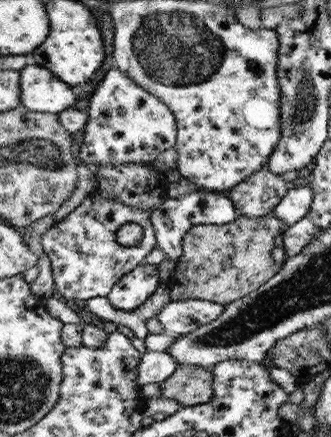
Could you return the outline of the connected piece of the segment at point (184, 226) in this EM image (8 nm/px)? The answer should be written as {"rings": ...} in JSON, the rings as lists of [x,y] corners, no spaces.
{"rings":[[[200,189],[197,192],[187,193],[181,198],[167,197],[157,209],[152,211],[152,224],[156,228],[156,245],[165,251],[169,259],[177,261],[182,254],[182,239],[186,231],[197,224],[225,225],[235,221],[237,215],[237,211],[224,193]]]}

